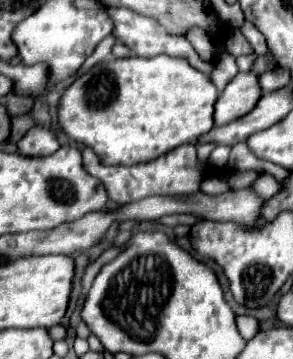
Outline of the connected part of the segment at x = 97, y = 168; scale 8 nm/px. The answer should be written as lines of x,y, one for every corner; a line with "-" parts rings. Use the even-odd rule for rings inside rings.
184,144
158,160
152,160
148,164
136,164
136,166
106,166
100,162
100,158
92,152
92,148
84,148
84,166
86,170
100,178
102,184
108,190
108,196
118,206
132,204
136,200
148,198
148,196
184,196
184,194
196,194
200,192
200,184
206,178
206,170
210,168
210,162
200,162
196,158
196,144

